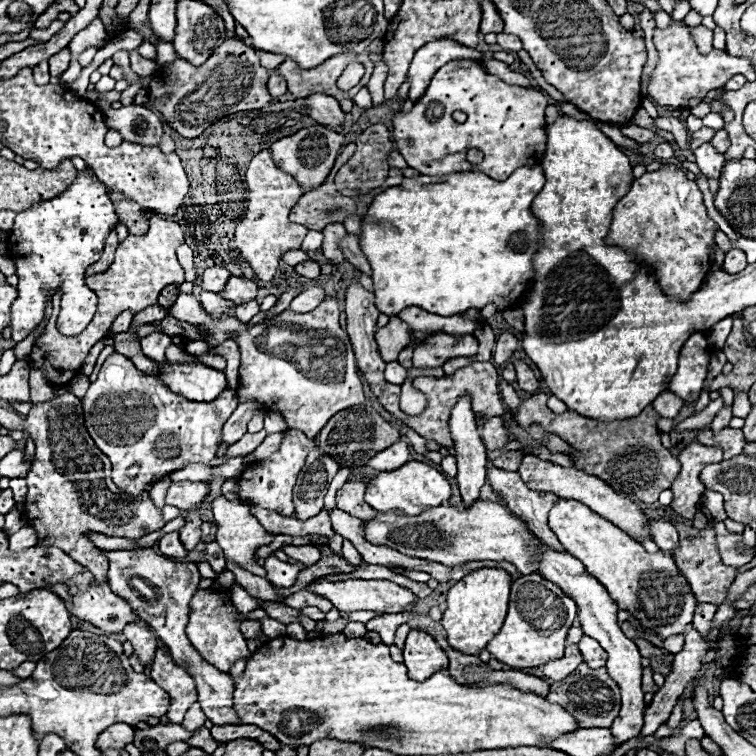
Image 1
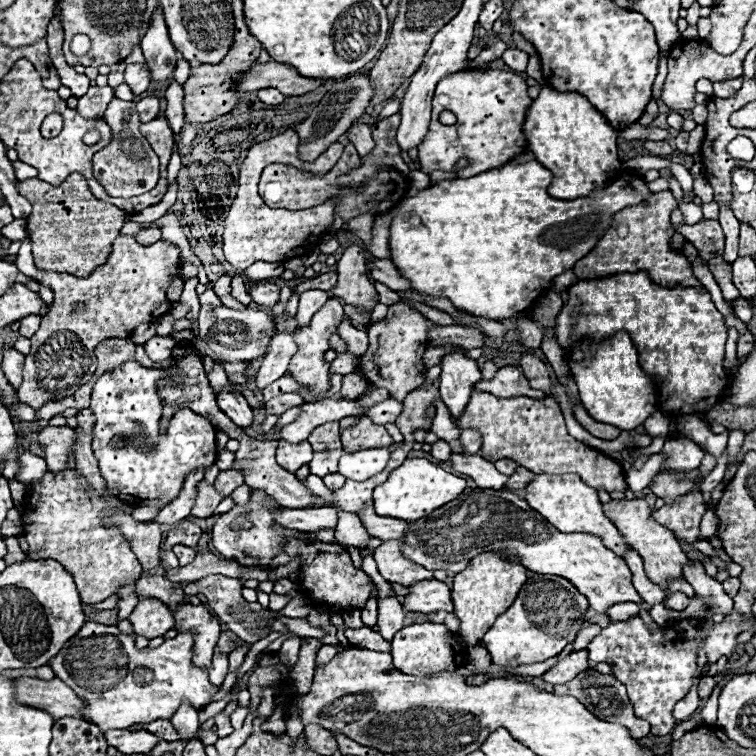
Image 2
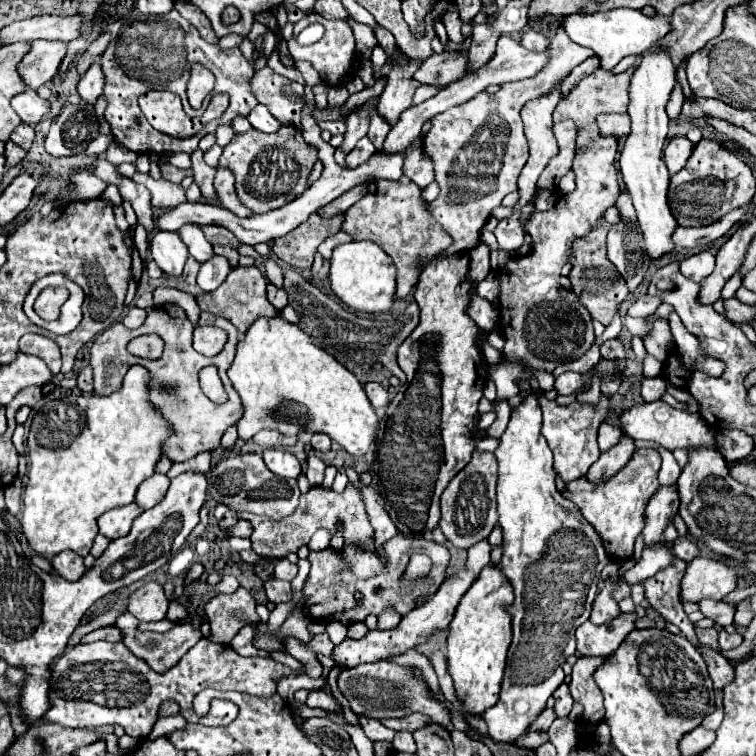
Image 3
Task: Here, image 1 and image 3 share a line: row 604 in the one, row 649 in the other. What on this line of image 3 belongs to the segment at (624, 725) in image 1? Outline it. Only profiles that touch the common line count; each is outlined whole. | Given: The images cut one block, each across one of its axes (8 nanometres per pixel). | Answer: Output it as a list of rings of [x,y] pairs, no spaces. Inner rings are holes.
[[[622,612],[622,616],[616,616],[610,624],[580,624],[580,628],[576,630],[578,652],[582,652],[584,656],[612,656],[622,644],[624,636],[628,636],[634,630],[636,620],[636,612]]]

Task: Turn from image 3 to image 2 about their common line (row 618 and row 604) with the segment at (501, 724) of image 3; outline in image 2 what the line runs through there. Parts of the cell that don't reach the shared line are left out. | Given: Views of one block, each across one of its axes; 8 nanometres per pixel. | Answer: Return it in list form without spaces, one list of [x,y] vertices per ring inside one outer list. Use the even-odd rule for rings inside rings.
[[[528,574],[526,584],[518,592],[514,604],[496,618],[494,626],[482,638],[488,648],[492,662],[498,666],[522,666],[544,662],[564,650],[568,642],[576,638],[584,616],[588,610],[588,600],[578,594],[578,590],[566,582],[566,578],[550,578],[548,574]]]

